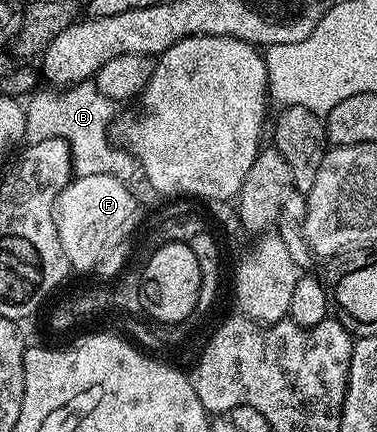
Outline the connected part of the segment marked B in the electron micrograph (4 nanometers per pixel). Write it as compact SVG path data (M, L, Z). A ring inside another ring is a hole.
M88 80L83 83L70 85L62 89L61 94L47 94L38 91L26 101L25 110L25 137L28 143L35 141L46 141L47 138L59 137L69 143L69 149L72 150L72 160L74 173L77 176L86 176L87 174L111 174L123 181L130 181L131 176L136 175L136 160L130 155L128 149L120 148L118 145L113 146L109 142L107 132L109 124L115 114L116 105L114 101L109 100L97 90L96 83Z

